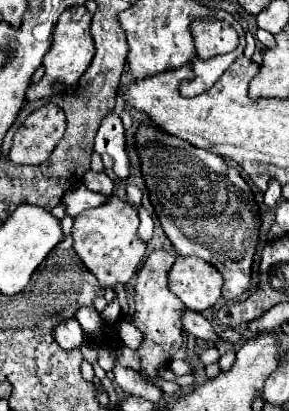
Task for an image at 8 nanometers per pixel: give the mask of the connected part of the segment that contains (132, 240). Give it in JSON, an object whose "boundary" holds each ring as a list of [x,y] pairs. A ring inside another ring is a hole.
{"boundary":[[[110,196],[110,200],[104,206],[84,210],[74,218],[72,226],[72,248],[80,256],[80,260],[86,264],[86,268],[98,278],[100,286],[116,288],[116,284],[126,284],[136,272],[140,262],[146,256],[146,242],[138,238],[138,212],[128,202]]]}

